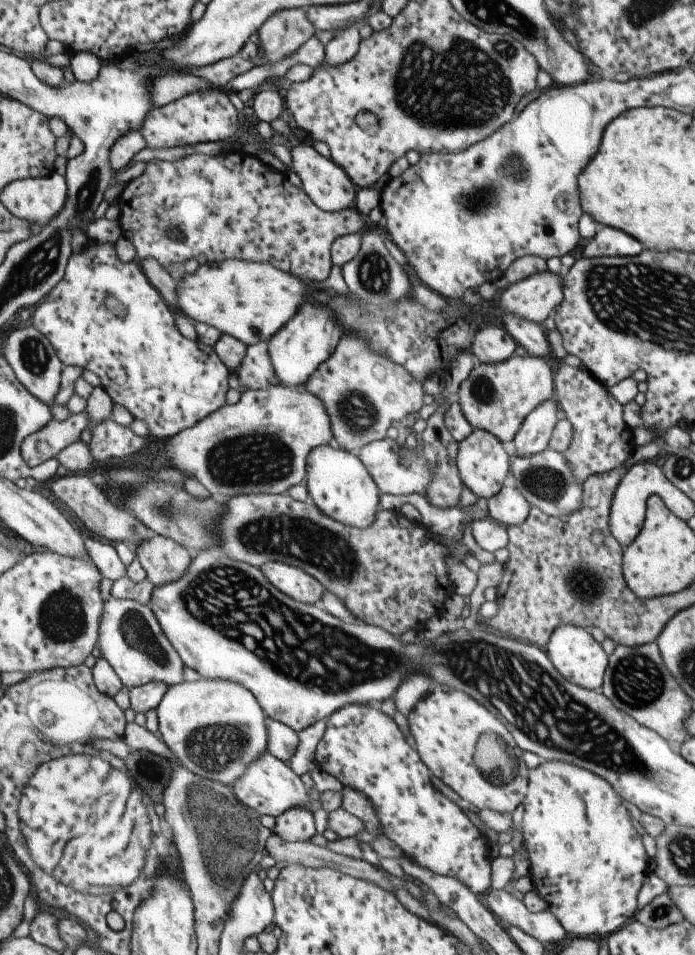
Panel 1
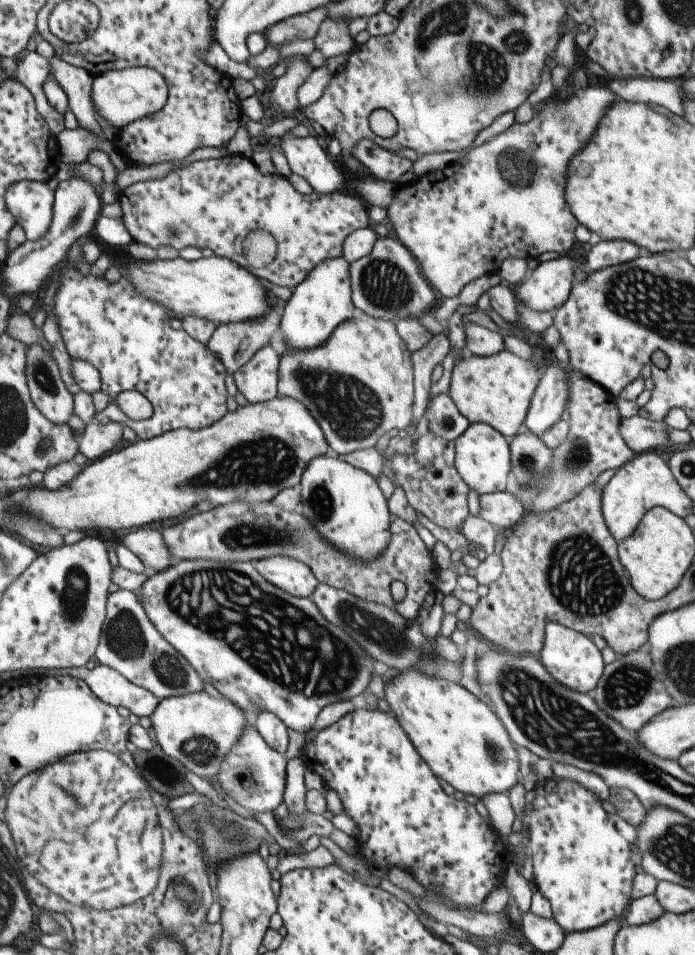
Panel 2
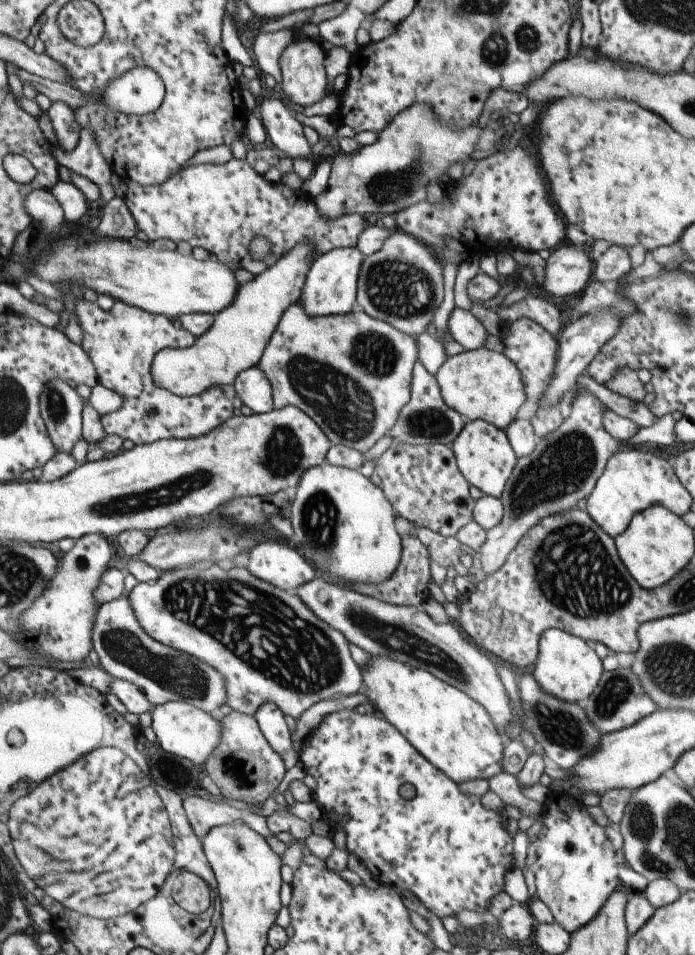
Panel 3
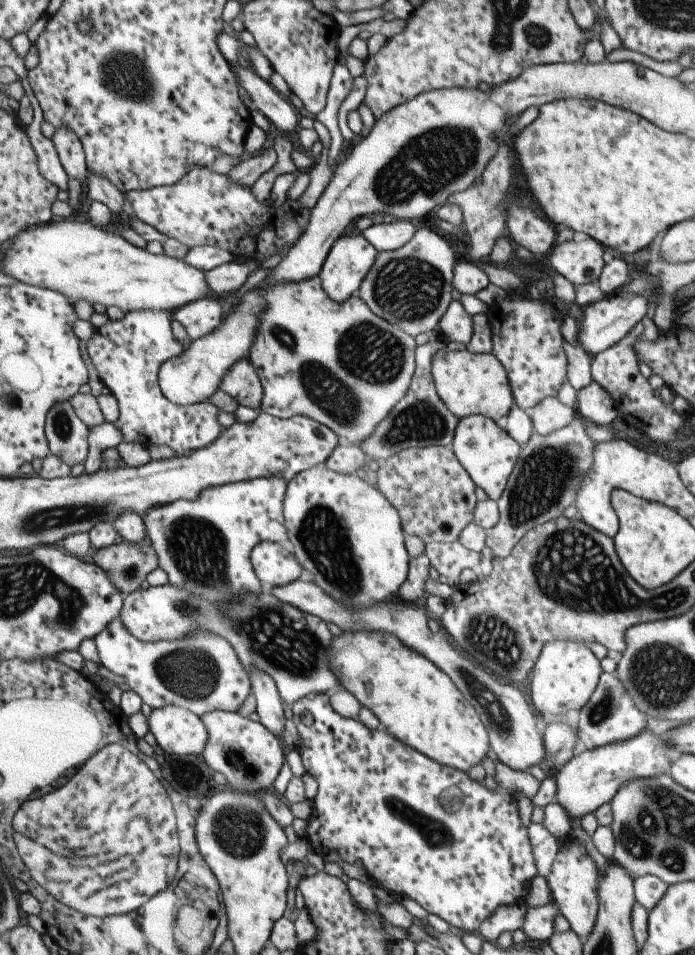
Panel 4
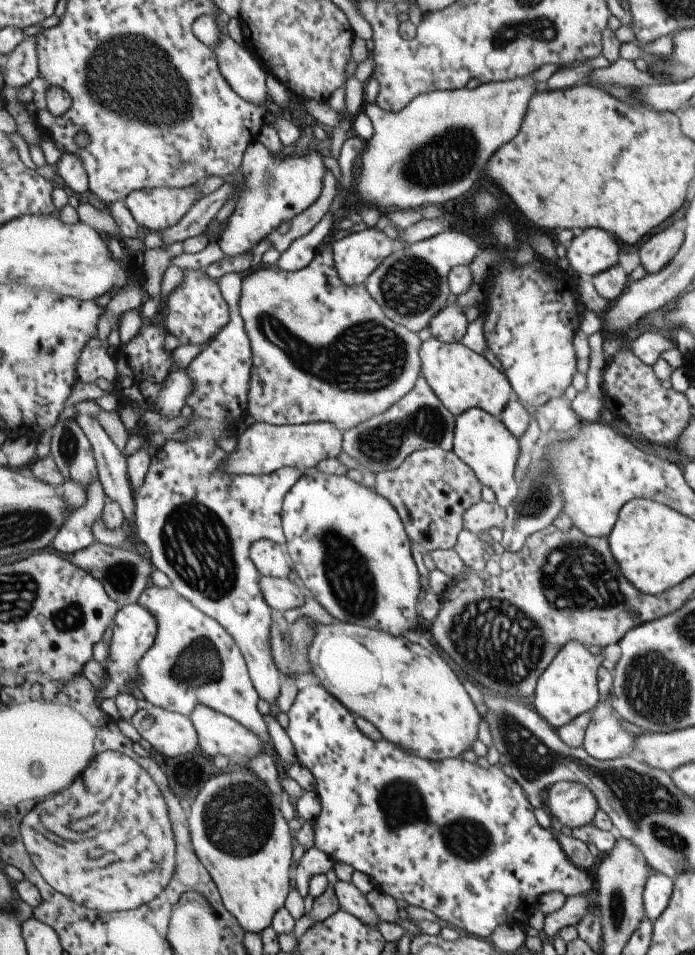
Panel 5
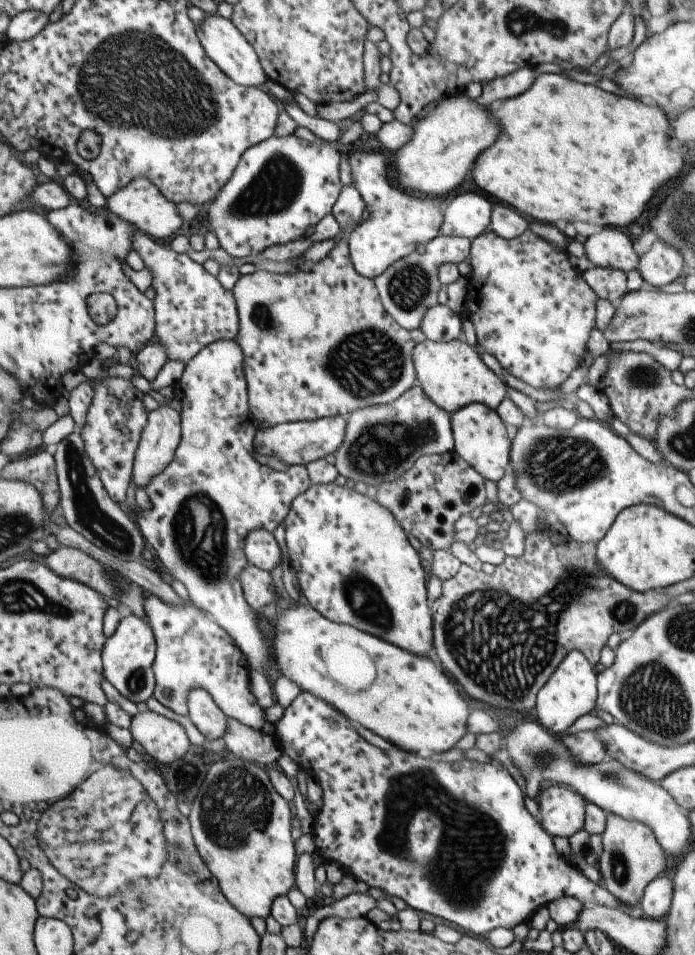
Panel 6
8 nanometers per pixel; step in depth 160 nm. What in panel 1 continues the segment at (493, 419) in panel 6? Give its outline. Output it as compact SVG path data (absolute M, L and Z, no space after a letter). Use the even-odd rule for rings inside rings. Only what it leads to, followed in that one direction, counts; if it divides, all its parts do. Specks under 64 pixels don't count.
M472 429L463 440L458 442L456 450L458 475L465 488L468 488L476 498L488 499L499 492L503 478L507 476L509 460L499 440L490 432Z

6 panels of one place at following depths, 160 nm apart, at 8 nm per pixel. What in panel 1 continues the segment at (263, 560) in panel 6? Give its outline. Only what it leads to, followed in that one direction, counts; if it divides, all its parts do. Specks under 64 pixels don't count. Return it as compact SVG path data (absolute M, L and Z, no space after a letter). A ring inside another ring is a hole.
M269 561L261 566L263 576L283 594L297 602L313 604L319 600L326 588L310 574L300 568L289 566L279 561Z

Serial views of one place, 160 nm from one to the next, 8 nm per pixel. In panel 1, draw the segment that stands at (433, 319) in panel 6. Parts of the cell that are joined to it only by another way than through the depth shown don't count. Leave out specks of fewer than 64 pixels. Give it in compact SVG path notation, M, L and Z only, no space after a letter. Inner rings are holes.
M485 324L474 332L468 347L480 363L493 364L507 360L513 355L516 345L505 329Z

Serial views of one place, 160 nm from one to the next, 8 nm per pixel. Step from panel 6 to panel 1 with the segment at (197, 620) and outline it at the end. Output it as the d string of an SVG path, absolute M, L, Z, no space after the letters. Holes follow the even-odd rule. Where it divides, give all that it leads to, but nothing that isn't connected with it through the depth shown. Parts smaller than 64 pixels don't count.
M109 597L104 604L98 646L102 656L111 664L113 673L118 675L125 686L138 687L159 681L168 687L184 681L184 663L179 660L179 653L171 648L172 644L167 642L168 638L163 633L149 605L141 605L131 599Z

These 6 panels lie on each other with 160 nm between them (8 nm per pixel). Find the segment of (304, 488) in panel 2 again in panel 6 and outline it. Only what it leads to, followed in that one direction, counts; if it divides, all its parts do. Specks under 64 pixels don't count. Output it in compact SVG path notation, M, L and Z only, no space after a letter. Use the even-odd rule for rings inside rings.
M333 483L310 485L310 487L301 494L298 494L291 502L288 513L284 518L285 531L284 541L287 548L287 556L289 564L295 572L297 584L300 593L307 599L307 606L316 610L321 616L334 623L349 625L363 632L369 632L381 640L385 640L389 644L395 645L407 652L413 652L415 656L425 657L431 650L431 615L427 607L425 595L425 572L421 569L421 562L417 557L417 551L409 545L406 534L400 527L400 524L393 518L393 515L383 508L377 501L367 497L367 495L355 492L350 483L343 486L335 486Z

